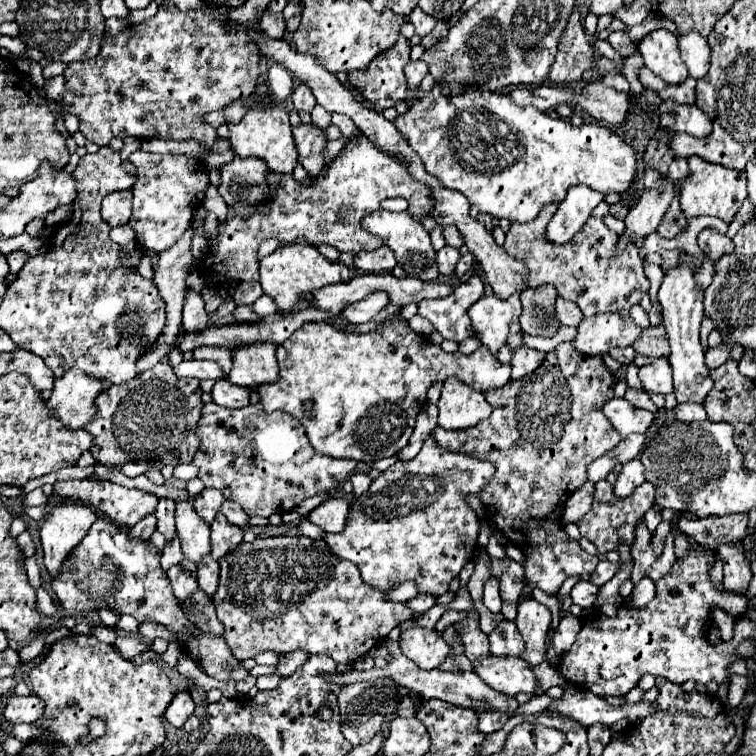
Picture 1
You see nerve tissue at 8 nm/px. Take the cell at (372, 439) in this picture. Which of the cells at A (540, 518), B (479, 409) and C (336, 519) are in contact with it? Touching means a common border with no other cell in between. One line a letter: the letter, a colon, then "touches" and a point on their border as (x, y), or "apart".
A: touches (499, 387)
B: touches (464, 383)
C: apart

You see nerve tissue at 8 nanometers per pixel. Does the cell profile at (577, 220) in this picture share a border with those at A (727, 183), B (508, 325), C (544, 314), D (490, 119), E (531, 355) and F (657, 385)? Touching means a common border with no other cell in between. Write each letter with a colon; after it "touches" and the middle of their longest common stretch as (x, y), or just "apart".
A: apart
B: apart
C: apart
D: touches (582, 185)
E: apart
F: apart

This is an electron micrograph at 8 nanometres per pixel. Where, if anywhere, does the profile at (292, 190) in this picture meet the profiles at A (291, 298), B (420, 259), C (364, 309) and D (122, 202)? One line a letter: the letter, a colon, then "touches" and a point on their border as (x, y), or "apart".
A: touches (259, 271)
B: touches (372, 232)
C: apart
D: apart

